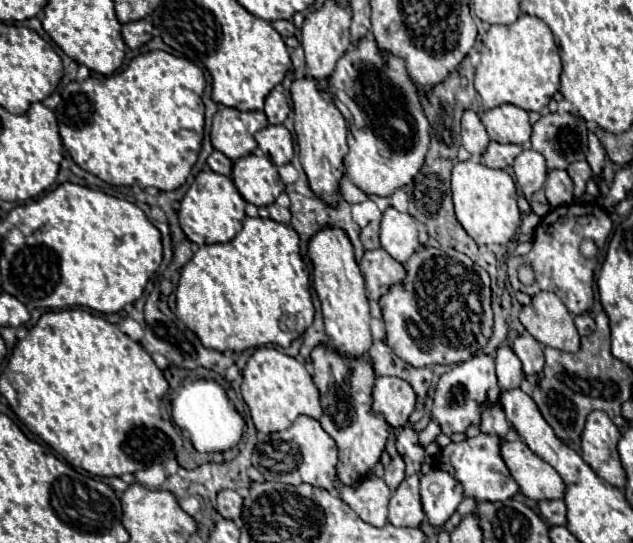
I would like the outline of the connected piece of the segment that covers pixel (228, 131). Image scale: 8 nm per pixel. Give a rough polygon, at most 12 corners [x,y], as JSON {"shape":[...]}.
{"shape":[[218,105],[210,141],[236,161],[256,151],[254,133],[264,111]]}

